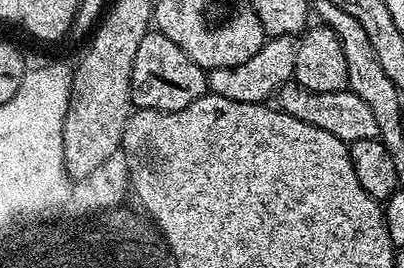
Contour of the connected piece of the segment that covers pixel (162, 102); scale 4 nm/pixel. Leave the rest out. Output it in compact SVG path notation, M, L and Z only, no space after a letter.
M149 32L142 36L138 50L134 52L132 64L132 104L141 110L177 110L186 108L186 104L194 104L204 94L209 93L206 71L174 40L170 40L159 32Z

